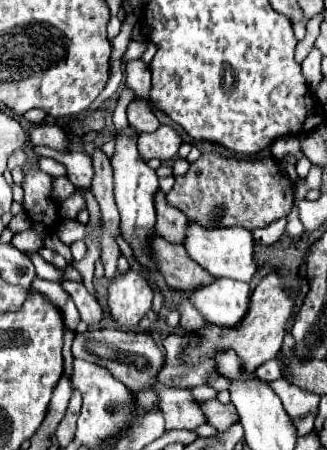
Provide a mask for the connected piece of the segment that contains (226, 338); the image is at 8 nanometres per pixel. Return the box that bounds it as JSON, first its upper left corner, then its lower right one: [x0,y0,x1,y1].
[157,273,295,389]

